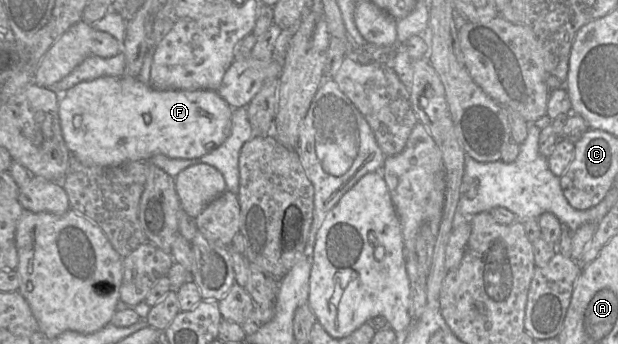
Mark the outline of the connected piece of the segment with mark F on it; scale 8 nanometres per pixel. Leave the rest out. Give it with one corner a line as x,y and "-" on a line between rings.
105,76
92,81
81,82
64,95
59,96
59,119
62,135
71,155
74,155
85,166
119,166
134,161
149,161
153,156
162,154
173,159
200,158
219,147
227,138
231,127
231,115
233,108
213,90
159,90
151,85
142,83
138,78
121,76

